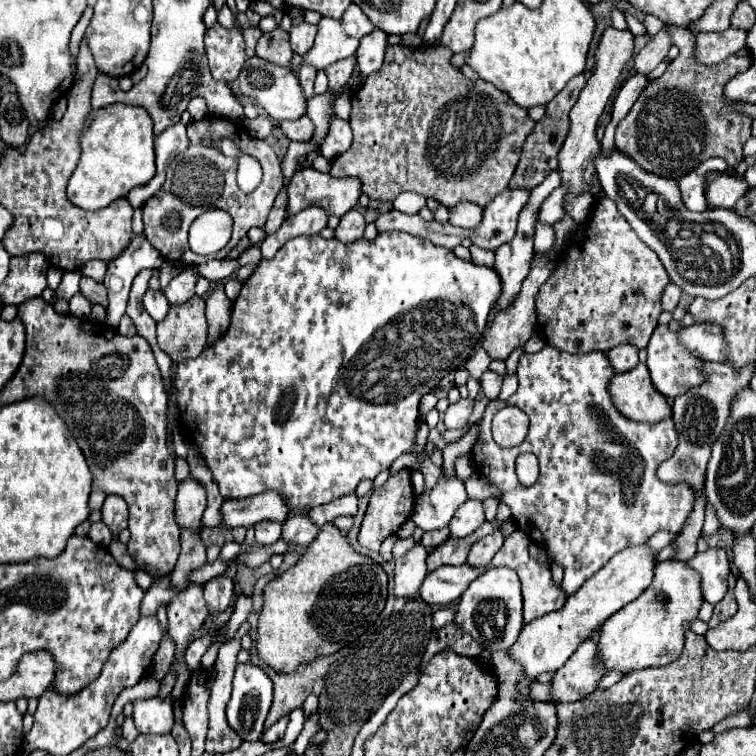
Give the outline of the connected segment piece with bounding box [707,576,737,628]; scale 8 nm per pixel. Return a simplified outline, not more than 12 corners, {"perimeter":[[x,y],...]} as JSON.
{"perimeter":[[729,576],[729,588],[721,602],[715,604],[713,616],[707,622],[715,628],[719,622],[737,612],[733,596],[735,576]]}

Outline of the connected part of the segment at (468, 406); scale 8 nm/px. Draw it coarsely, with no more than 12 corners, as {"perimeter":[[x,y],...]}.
{"perimeter":[[461,398],[445,412],[447,428],[463,428],[469,422],[475,400]]}

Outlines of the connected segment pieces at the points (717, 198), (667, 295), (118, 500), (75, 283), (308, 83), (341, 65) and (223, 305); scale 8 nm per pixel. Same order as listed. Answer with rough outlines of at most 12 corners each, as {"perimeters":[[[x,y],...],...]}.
{"perimeters":[[[719,174],[707,185],[710,207],[732,210],[749,186],[743,178]],[[673,282],[665,286],[661,296],[663,310],[677,306],[681,296],[679,286]],[[107,496],[101,520],[117,536],[127,528],[127,504]],[[65,272],[57,298],[71,300],[79,292],[81,272]],[[299,68],[303,96],[313,96],[315,68]],[[355,56],[331,64],[325,70],[329,88],[345,86],[355,70]],[[219,284],[207,298],[209,342],[227,330],[233,302]]]}

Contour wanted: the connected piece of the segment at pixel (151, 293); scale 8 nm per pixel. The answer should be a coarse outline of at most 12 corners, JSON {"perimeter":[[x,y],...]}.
{"perimeter":[[147,290],[143,306],[147,314],[161,322],[169,302],[163,292]]}

